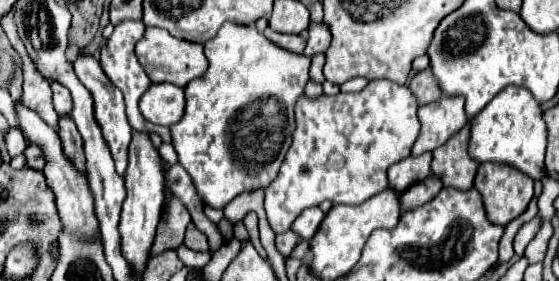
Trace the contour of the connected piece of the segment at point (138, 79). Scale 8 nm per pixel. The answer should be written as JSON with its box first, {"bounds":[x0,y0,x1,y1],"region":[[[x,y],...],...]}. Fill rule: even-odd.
{"bounds":[100,21,172,143],"region":[[[122,21],[122,23],[114,29],[112,37],[106,41],[106,45],[104,45],[102,53],[100,53],[100,65],[102,65],[104,73],[110,77],[110,81],[124,93],[126,115],[128,115],[130,127],[136,129],[136,131],[148,131],[148,133],[156,131],[156,133],[162,135],[162,141],[164,141],[164,143],[172,143],[170,129],[168,129],[168,127],[156,127],[154,123],[148,123],[148,121],[142,117],[140,109],[138,109],[138,101],[140,101],[142,93],[150,87],[150,79],[148,79],[146,71],[142,69],[142,65],[138,63],[136,53],[134,53],[134,45],[138,43],[138,39],[142,39],[144,29],[146,29],[146,25],[144,25],[142,21]]]}

